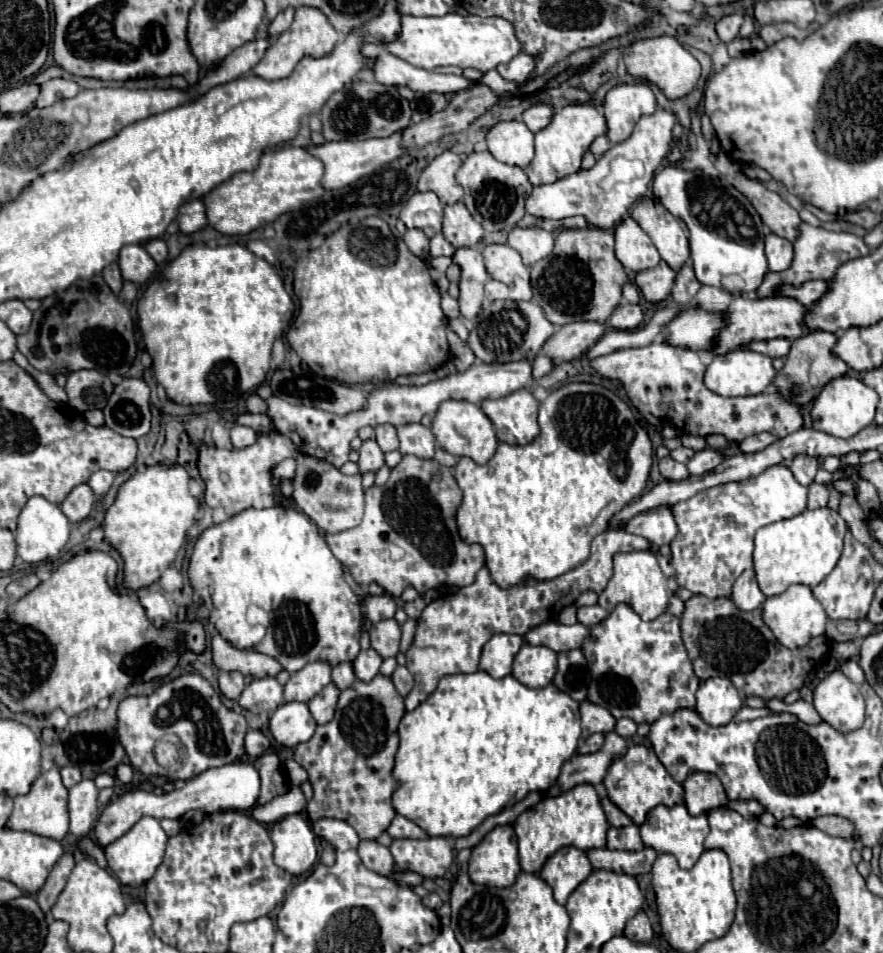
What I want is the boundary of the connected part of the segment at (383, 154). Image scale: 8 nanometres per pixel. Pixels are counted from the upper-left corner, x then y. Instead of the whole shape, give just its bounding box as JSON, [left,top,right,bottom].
[305,132,403,190]

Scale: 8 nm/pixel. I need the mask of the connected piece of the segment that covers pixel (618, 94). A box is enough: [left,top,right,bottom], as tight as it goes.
[605,82,657,144]

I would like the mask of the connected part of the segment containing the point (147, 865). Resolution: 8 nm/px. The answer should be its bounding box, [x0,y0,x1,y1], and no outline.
[105,816,167,888]

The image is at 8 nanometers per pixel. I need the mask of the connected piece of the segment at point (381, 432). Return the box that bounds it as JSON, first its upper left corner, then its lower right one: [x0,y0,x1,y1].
[375,424,399,452]

